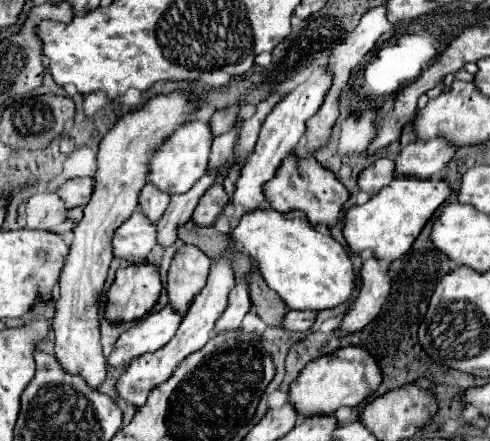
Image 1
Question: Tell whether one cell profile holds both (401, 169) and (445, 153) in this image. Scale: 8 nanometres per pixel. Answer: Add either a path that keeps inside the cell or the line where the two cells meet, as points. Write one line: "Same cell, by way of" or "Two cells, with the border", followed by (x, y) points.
Same cell, by way of (437, 161)

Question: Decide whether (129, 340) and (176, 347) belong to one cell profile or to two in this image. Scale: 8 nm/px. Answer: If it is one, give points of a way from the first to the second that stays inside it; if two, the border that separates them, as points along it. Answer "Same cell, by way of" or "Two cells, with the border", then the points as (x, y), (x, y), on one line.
Two cells, with the border (129, 364), (136, 360), (136, 357), (141, 357), (149, 352), (156, 352), (164, 347), (176, 335), (184, 314)

